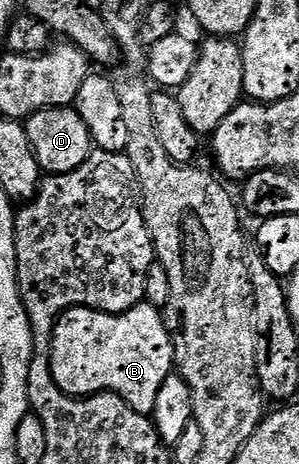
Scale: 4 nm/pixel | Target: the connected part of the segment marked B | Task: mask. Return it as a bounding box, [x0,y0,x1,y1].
[48,300,174,416]

